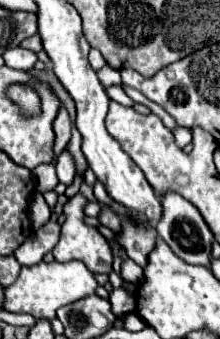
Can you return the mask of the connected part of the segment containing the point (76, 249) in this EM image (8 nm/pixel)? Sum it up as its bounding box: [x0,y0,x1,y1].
[53,194,113,274]

